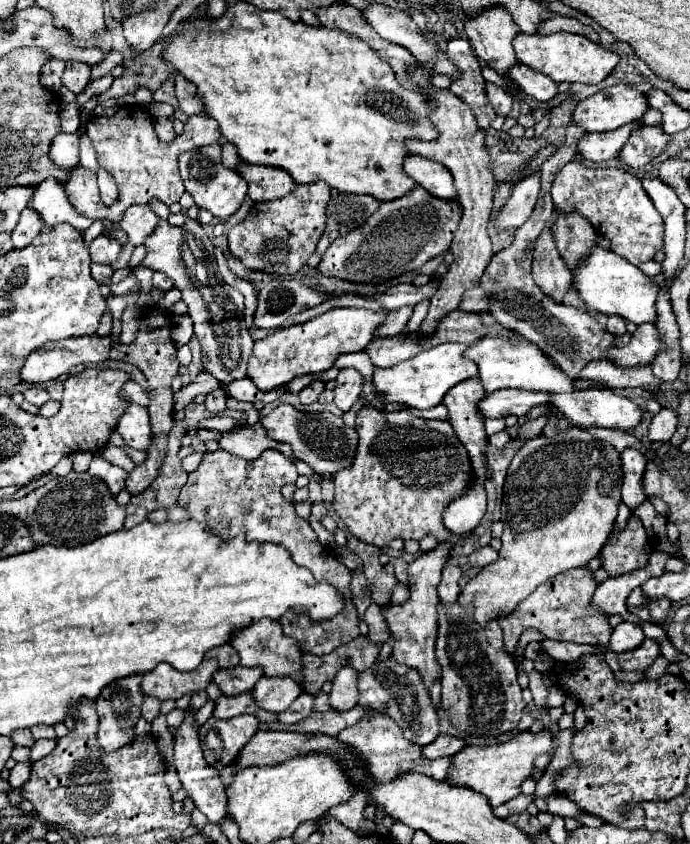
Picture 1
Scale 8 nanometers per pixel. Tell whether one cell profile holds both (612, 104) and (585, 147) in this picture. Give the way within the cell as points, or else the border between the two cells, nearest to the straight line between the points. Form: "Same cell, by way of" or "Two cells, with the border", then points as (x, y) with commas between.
Two cells, with the border (586, 132), (614, 131), (615, 129), (619, 129), (619, 127), (622, 127), (623, 125), (635, 124), (636, 122), (641, 123)

